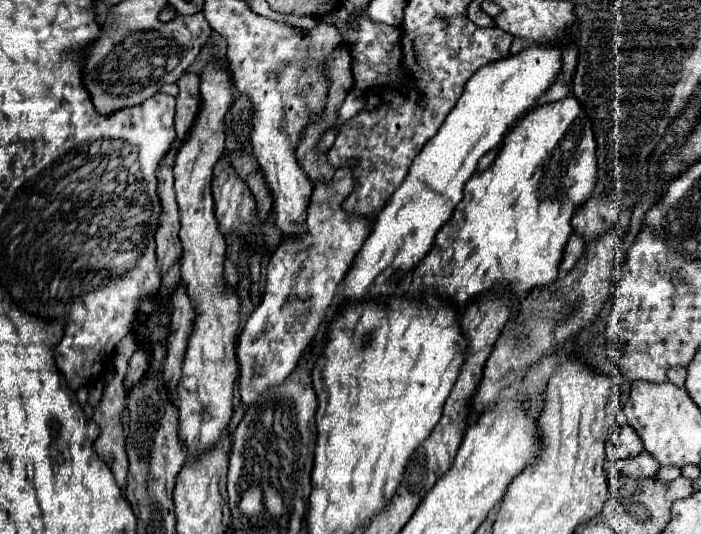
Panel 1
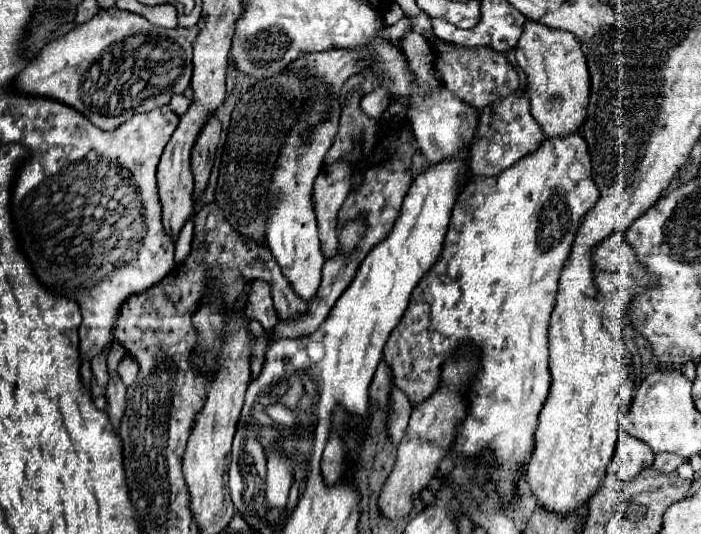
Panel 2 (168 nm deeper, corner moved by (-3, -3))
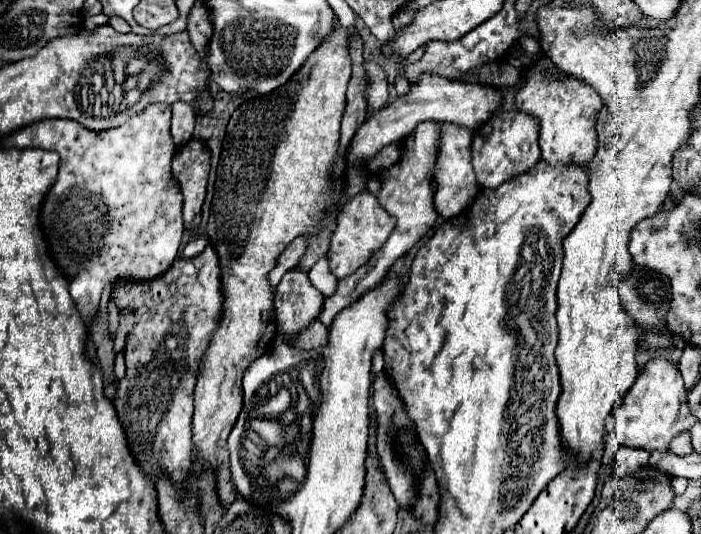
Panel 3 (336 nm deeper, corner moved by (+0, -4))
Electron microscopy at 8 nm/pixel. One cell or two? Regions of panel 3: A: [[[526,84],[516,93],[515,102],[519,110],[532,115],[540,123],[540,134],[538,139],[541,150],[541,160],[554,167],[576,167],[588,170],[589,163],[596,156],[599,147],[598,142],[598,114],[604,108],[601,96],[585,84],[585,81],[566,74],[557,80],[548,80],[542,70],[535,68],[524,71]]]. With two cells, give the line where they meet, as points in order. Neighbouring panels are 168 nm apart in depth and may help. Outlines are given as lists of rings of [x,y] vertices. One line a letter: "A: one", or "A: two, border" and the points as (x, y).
A: one

